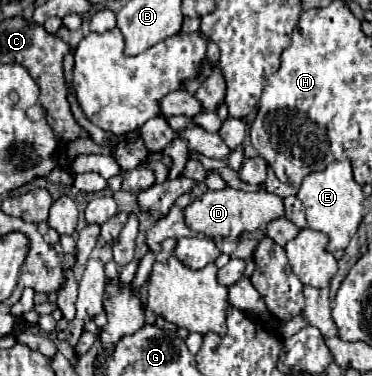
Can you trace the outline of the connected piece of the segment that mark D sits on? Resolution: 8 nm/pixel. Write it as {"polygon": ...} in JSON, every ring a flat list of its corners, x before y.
{"polygon":[[226,186,224,190,208,190,194,202,190,202,184,210,184,222,188,228,194,232,202,232,208,238,238,238,242,232,256,232,264,228,268,222,274,218,284,216,284,204,282,198,276,194,270,194,266,190,256,190,256,192,244,192,244,190,234,190]]}

